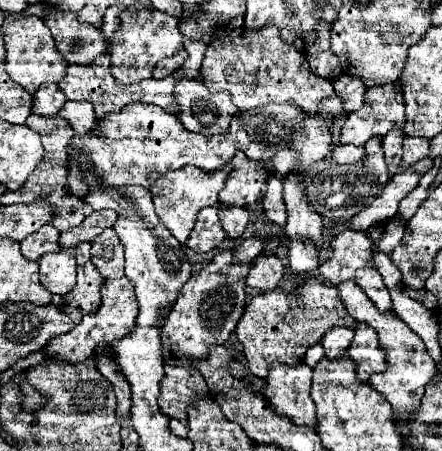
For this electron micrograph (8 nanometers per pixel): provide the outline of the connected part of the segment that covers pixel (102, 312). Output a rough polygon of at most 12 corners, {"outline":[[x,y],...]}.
{"outline":[[126,276],[102,284],[100,310],[44,354],[68,364],[128,336],[138,300]]}

